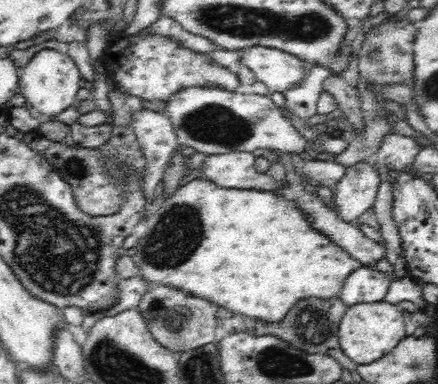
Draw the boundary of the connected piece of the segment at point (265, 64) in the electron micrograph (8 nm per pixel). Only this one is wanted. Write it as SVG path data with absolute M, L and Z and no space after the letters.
M258 48L240 50L241 64L255 73L256 80L263 82L273 92L290 92L310 77L310 64L282 50Z

